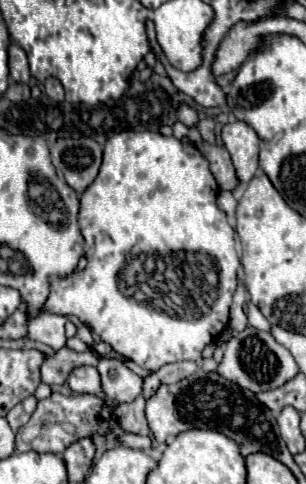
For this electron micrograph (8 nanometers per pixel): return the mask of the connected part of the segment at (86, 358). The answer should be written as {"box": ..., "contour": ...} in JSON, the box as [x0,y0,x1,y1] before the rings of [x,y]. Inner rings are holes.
{"box":[42,348,98,386],"contour":[[[62,348],[42,364],[42,382],[46,382],[48,386],[64,384],[74,368],[96,364],[98,356],[94,356],[92,352],[72,352],[70,348]]]}

